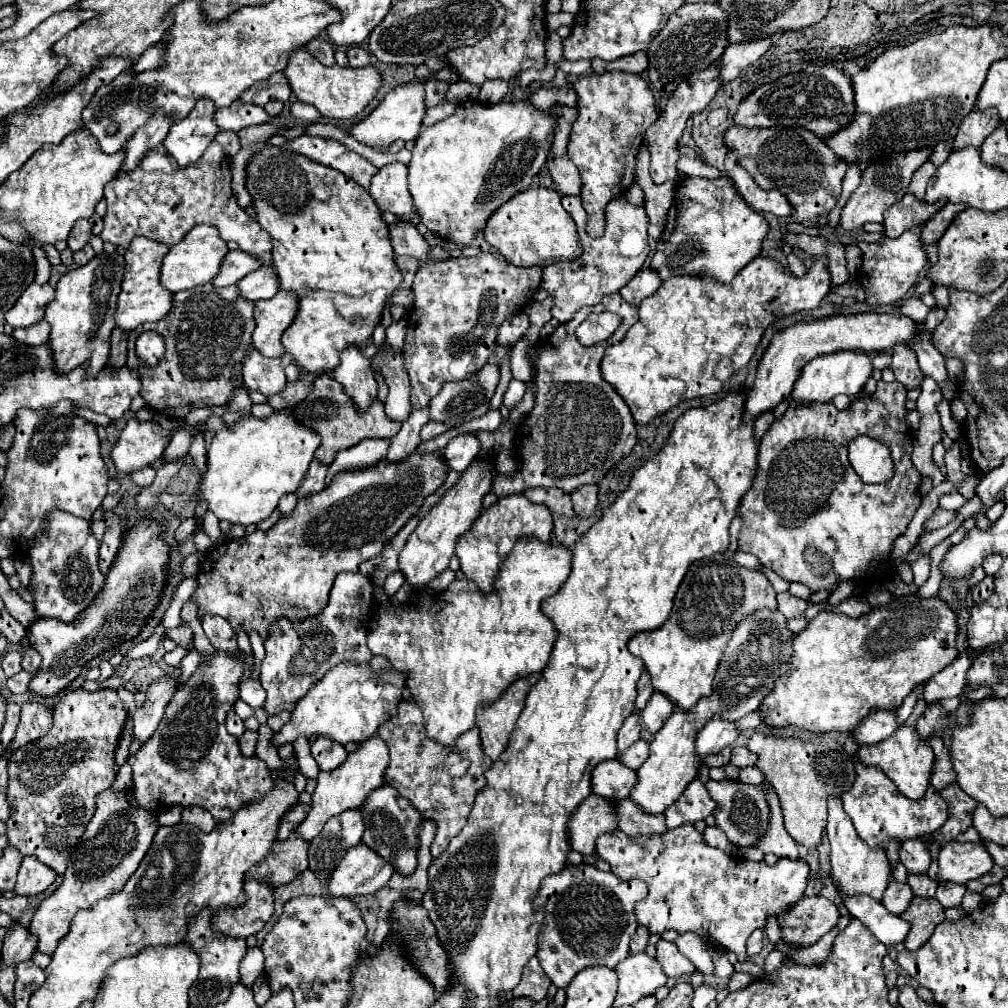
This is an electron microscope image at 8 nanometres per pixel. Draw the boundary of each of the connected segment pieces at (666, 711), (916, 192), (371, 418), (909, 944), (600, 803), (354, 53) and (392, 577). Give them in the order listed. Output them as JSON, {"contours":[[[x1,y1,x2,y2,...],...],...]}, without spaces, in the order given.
{"contours":[[[654,691,654,695,650,697,650,701,646,703,646,707,640,713,642,715,642,723,646,725,646,729,650,733,656,733,664,725,664,721,672,715,672,711,674,711,672,701,664,693]],[[926,161,926,163,912,175,912,181,910,181,910,185,908,185,908,193,912,193,912,195,918,197,918,199,924,199,926,185,928,185,930,177,934,175,934,171,936,171,936,167,934,167,930,161]],[[326,373,318,375,318,377,314,379,314,385,312,385,310,393,306,395,306,399,302,399,300,403,296,403,296,405,292,407,292,415,294,415,294,419,296,419,300,425,304,425,304,427,316,431,316,433,322,437,322,443,320,443,320,447,316,449,316,455,314,455,314,457,316,457,320,463,324,463,324,465,330,465,340,449,350,449,350,447,354,447,358,441,368,439,368,437,390,439,390,437,394,437,394,435,398,433,398,429,400,429,400,423,394,423,394,421,390,421,390,419,386,417,384,405,382,405,380,401,374,401,366,413,358,413,358,411,354,409,352,401,344,395,342,387,340,387,330,375,326,375]],[[912,897,908,909,900,917,912,925,904,941,906,949,912,949,912,951,922,947,930,939,936,925,946,921,942,903,938,899,924,899,924,897]],[[590,795,570,817,568,833,574,851,582,855,592,855,596,849,596,839,602,833,614,833,618,829,618,817,614,817,614,801]],[[350,47,346,51,346,55,348,55,348,61,352,67,366,67,370,63,370,55,362,47]],[[400,571,390,573,386,579,386,594,389,596,394,595,402,587,402,583,404,583,404,577,402,577]]]}

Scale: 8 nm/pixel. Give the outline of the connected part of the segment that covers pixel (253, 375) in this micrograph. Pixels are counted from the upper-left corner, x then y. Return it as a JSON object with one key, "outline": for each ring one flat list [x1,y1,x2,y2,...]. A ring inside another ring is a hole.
{"outline":[[254,351,244,363,244,385,250,391,260,391,266,397,280,393,286,387,286,375,282,359,268,359]]}

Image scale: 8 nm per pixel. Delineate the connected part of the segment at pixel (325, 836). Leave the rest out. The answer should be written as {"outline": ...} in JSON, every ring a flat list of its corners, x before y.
{"outline":[[346,809,336,817,330,817,324,825,322,833,310,841,308,863,310,871,326,881,328,875,336,869,338,861,346,855,346,851,358,843,362,843,364,819,362,809]]}

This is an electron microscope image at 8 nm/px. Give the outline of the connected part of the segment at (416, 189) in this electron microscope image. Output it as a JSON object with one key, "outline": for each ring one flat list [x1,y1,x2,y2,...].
{"outline":[[472,99,460,103,454,115,426,127,414,141,412,161,408,165,408,189,420,223,446,241,470,245,500,205,532,185,550,151,554,123,556,121,550,111,540,113,528,101,492,105]]}

